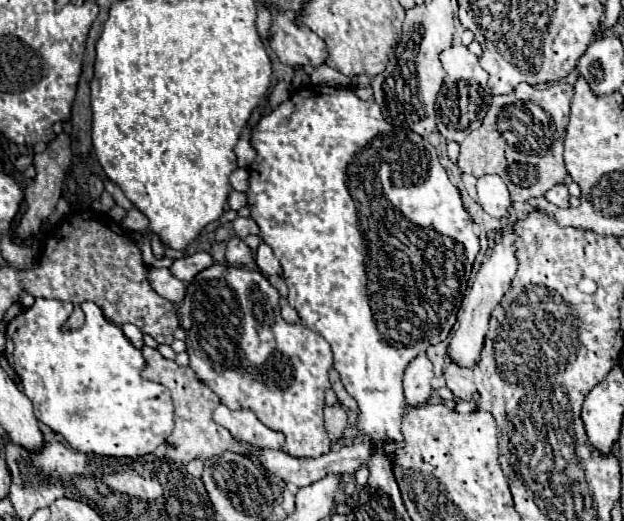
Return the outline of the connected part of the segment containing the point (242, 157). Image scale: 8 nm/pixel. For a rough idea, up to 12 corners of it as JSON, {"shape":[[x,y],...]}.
{"shape":[[238,140],[238,166],[248,168],[254,162],[256,150],[250,140]]}

